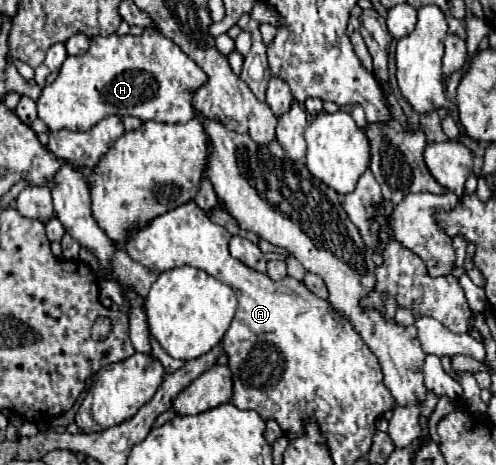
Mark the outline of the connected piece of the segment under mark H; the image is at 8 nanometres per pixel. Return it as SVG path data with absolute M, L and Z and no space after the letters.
M147 27L139 37L127 35L109 35L109 37L93 37L91 47L81 57L67 57L57 79L47 83L41 89L37 99L37 115L49 127L49 131L59 129L91 129L99 119L107 115L133 115L141 121L163 121L163 123L187 123L195 117L195 109L191 105L191 95L197 87L205 83L205 73L189 59L171 39L163 37L157 29Z

